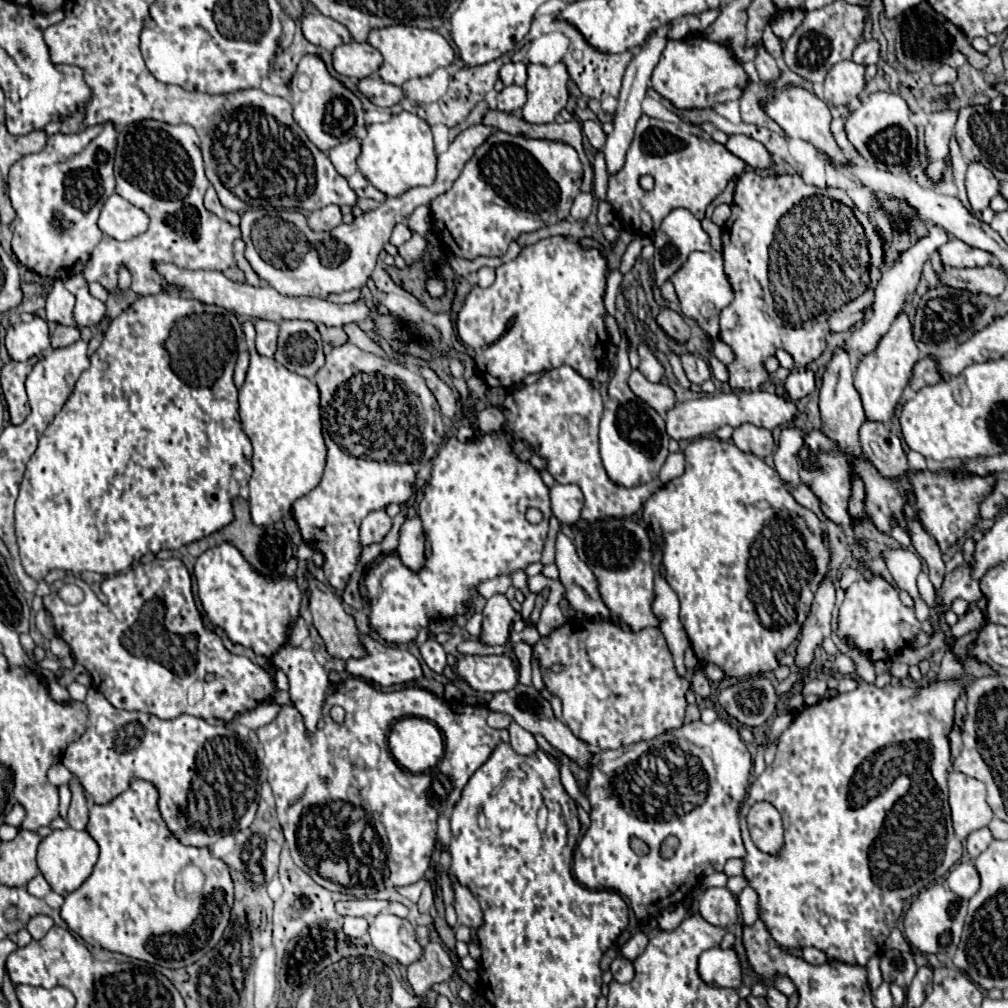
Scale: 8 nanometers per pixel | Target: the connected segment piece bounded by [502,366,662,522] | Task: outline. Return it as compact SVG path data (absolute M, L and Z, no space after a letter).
M570 366L550 370L536 384L512 390L502 404L502 412L506 428L526 444L536 444L538 454L548 458L548 472L556 482L578 484L582 488L582 518L588 522L610 516L628 518L640 512L644 502L662 486L662 482L646 482L624 488L610 480L598 454L598 422L602 416L600 392Z

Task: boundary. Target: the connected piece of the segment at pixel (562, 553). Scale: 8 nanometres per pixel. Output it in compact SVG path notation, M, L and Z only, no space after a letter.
M562 532L556 538L556 566L570 606L588 620L610 620L610 610L600 596L600 584L594 572L578 558L574 544Z

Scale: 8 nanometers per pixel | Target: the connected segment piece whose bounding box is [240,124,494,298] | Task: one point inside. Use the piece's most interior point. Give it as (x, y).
(280, 247)

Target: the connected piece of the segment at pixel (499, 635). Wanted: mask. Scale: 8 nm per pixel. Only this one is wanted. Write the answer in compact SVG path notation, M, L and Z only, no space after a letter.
M494 594L486 606L484 606L484 626L480 640L484 644L506 644L510 636L510 626L516 616L514 608L510 606L508 598L504 594Z

